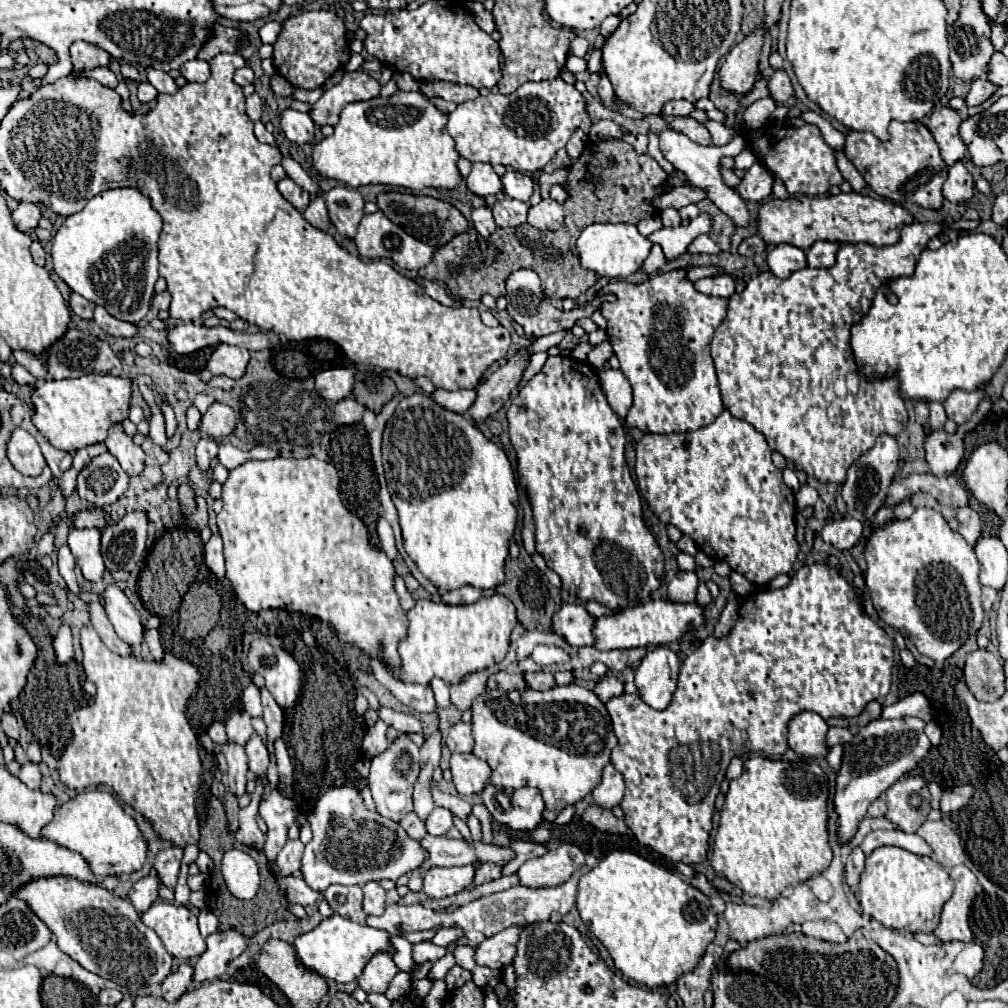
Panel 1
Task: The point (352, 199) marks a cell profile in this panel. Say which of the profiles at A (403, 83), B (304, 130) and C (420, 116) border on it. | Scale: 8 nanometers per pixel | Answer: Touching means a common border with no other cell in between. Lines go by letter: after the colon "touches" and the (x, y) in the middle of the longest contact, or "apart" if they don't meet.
A: apart
B: apart
C: touches (349, 186)

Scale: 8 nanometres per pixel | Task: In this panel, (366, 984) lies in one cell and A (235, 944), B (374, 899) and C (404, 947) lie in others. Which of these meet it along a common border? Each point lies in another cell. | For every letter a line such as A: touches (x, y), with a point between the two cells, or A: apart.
A: apart
B: apart
C: touches (394, 962)

